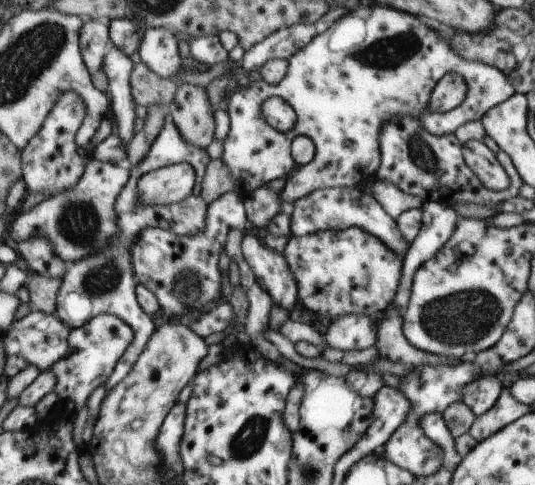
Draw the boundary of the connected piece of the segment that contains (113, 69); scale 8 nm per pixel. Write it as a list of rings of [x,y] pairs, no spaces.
[[[109,45],[102,60],[102,71],[107,77],[107,94],[112,103],[111,119],[117,128],[117,135],[123,146],[127,145],[133,130],[134,113],[133,97],[129,90],[129,72],[135,63],[115,46]]]

